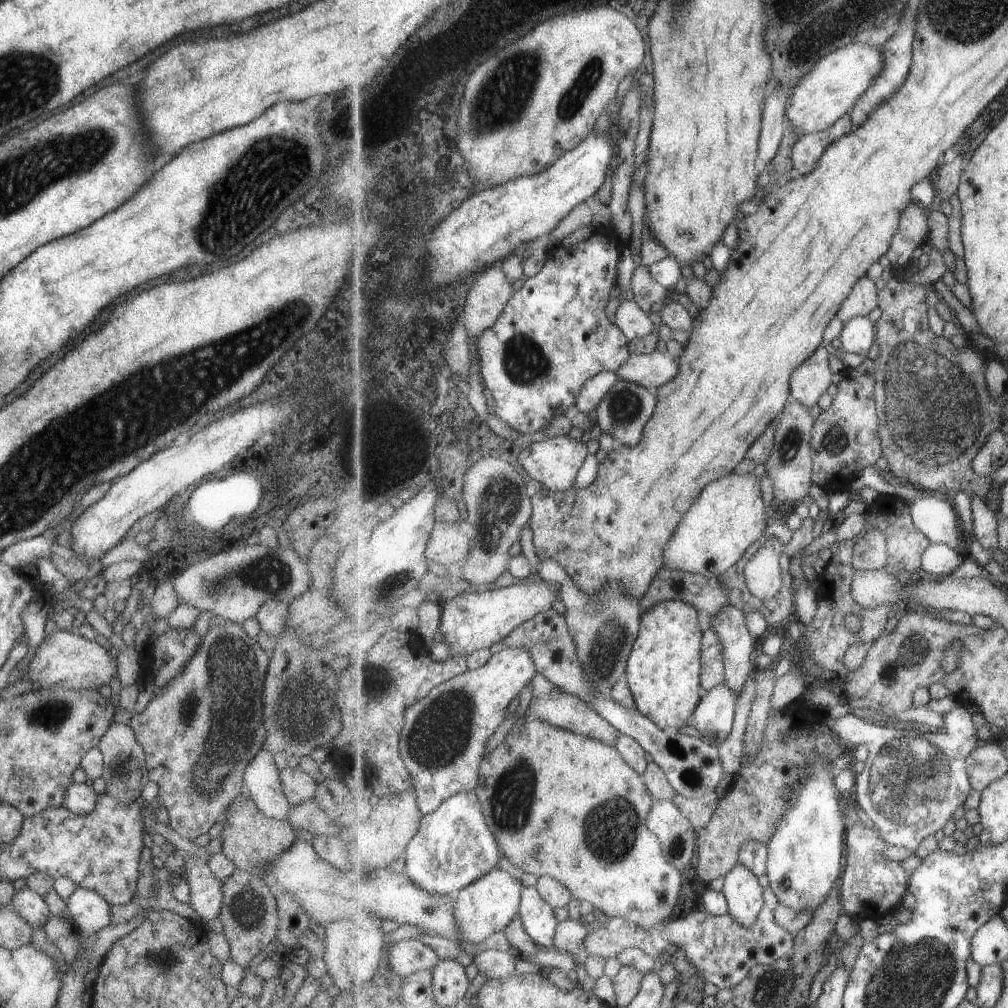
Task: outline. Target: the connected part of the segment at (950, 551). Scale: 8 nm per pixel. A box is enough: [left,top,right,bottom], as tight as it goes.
[920,543,966,579]

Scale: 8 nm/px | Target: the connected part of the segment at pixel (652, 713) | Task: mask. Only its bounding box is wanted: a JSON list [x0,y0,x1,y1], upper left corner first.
[624,601,704,730]

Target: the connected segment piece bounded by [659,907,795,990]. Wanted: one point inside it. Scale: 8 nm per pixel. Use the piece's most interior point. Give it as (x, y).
(724, 951)

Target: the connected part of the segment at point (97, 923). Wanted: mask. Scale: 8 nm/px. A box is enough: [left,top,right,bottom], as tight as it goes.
[65,887,109,935]

